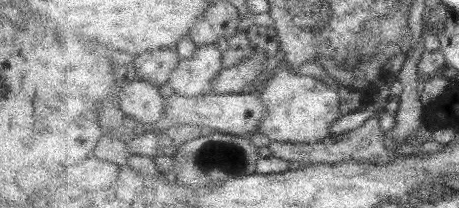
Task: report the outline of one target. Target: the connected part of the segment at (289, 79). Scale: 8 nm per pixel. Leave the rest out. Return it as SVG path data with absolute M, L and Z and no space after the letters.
M277 72L265 81L262 89L265 116L259 120L260 132L271 141L311 144L325 141L331 135L331 125L341 117L339 92L323 80L293 72Z

